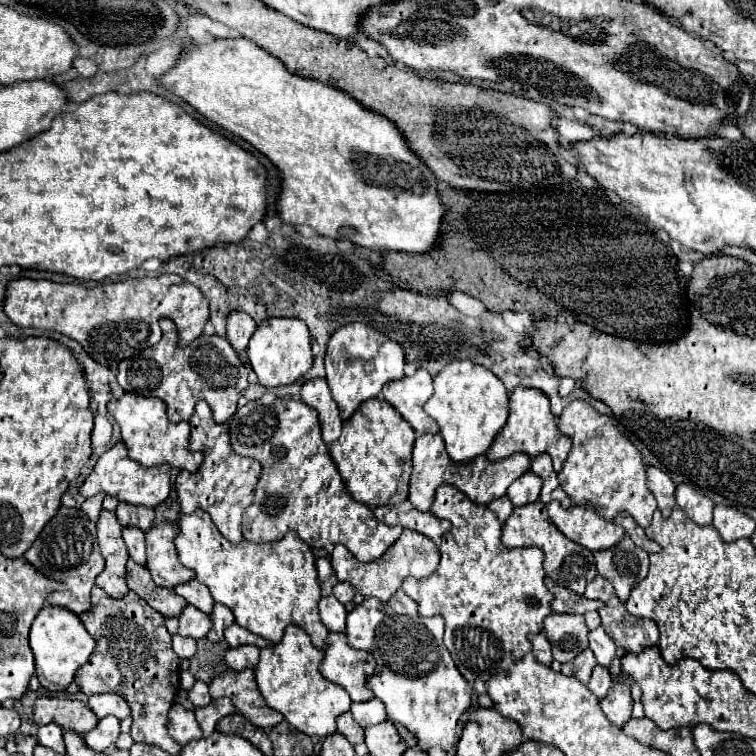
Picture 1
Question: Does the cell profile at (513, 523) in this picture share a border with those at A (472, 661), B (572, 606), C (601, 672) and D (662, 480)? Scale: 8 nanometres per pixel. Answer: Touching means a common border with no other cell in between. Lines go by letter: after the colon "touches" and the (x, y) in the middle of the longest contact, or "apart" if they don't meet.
A: touches (523, 546)
B: touches (567, 588)
C: apart
D: apart

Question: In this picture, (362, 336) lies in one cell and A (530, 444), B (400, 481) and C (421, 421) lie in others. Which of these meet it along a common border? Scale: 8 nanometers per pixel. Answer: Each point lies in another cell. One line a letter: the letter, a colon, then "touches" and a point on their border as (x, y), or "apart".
A: apart
B: touches (361, 404)
C: touches (390, 381)

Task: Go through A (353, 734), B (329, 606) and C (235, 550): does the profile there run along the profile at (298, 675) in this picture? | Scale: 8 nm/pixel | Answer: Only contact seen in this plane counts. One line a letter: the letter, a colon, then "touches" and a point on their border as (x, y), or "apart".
A: touches (337, 717)
B: apart
C: touches (302, 629)

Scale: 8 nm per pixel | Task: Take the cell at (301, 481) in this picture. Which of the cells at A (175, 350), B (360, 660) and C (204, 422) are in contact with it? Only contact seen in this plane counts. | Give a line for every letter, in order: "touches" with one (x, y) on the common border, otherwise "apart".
A: touches (234, 414)
B: apart
C: touches (258, 478)

